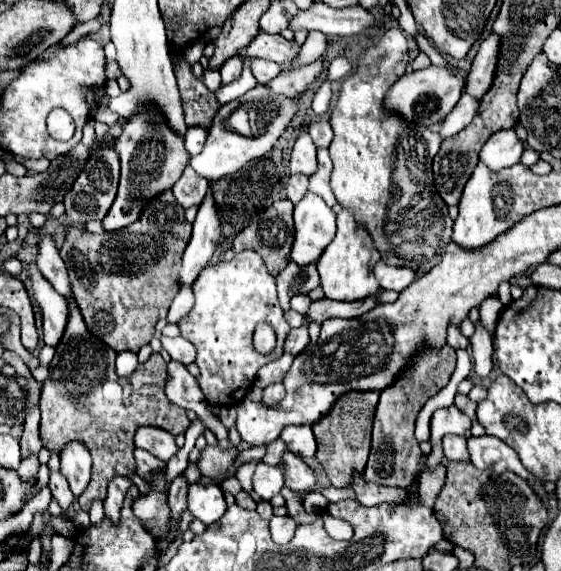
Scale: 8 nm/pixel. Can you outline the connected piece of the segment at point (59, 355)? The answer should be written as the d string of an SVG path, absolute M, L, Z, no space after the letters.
M73 296L67 298L67 304L67 328L55 348L51 374L41 386L39 428L43 446L49 450L61 450L71 440L79 440L89 448L93 456L91 482L79 496L81 510L89 510L95 498L105 498L109 478L133 472L133 434L139 426L157 426L171 434L183 434L191 420L183 408L165 396L167 366L161 354L151 354L129 378L119 378L115 372L115 352L87 330Z

